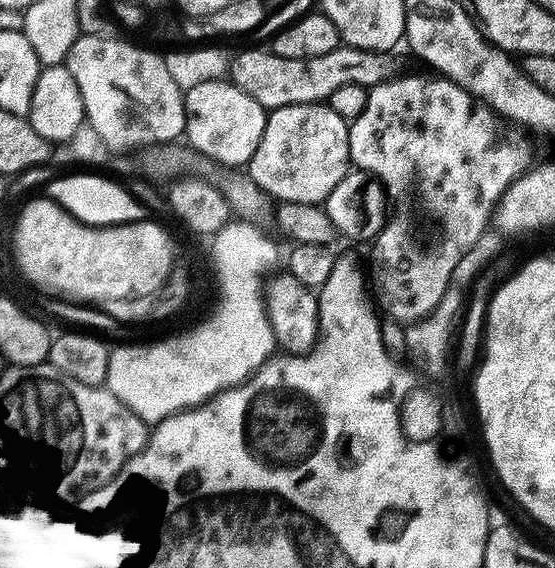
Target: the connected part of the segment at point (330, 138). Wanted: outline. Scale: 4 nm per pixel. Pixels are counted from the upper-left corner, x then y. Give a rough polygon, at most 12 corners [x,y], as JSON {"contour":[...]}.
{"contour":[[327,103],[273,108],[247,175],[289,204],[349,175],[349,121]]}

